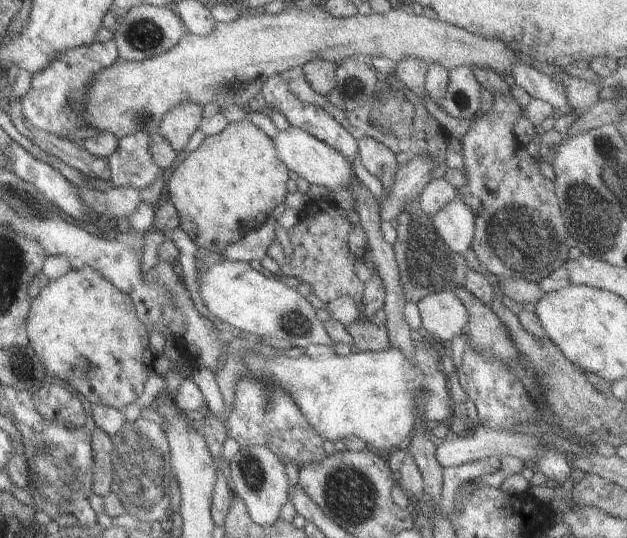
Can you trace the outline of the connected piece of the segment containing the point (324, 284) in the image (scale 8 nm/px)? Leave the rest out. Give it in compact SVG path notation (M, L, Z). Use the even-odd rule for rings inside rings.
M315 201L308 202L301 210L298 222L287 230L293 255L285 263L285 273L292 278L303 279L311 286L311 291L322 303L334 301L335 297L349 296L357 305L357 323L365 323L363 317L362 292L363 283L353 272L353 262L356 260L347 246L347 234L351 225L345 217L337 215L336 209L320 209Z

